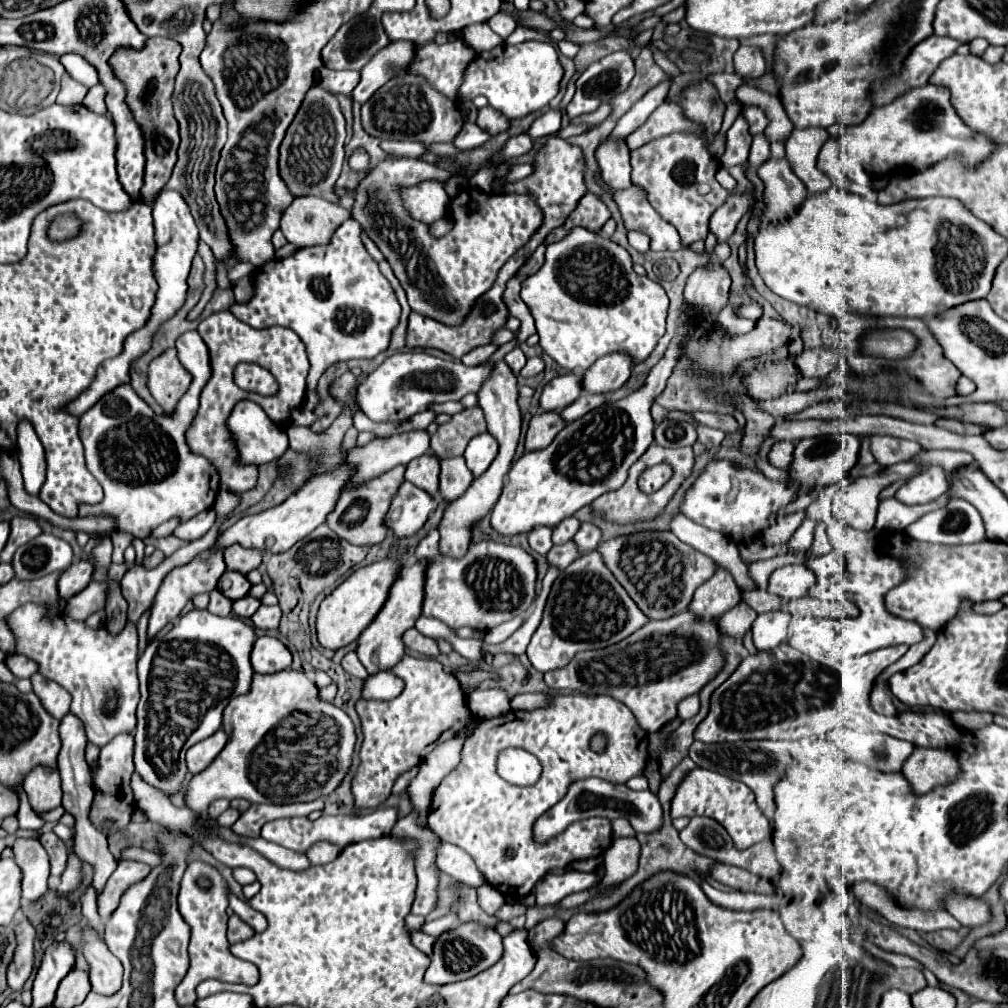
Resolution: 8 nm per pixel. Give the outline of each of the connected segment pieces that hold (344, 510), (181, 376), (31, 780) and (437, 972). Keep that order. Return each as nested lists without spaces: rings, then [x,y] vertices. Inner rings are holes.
[[[395,466],[389,472],[375,476],[363,484],[357,484],[355,488],[349,488],[341,494],[341,500],[337,502],[337,508],[329,514],[327,526],[337,532],[337,536],[345,538],[347,542],[355,544],[355,546],[373,546],[385,540],[389,528],[385,526],[385,514],[391,506],[391,500],[395,498],[399,486],[403,484],[403,474],[405,474],[405,466]]]
[[[169,348],[157,358],[153,358],[147,370],[147,388],[155,402],[167,414],[175,410],[177,402],[187,392],[191,380],[193,376],[179,362],[175,348]]]
[[[35,766],[25,776],[25,792],[35,812],[47,812],[61,806],[61,778],[57,768]]]
[[[461,924],[445,934],[441,934],[441,938],[437,938],[435,946],[433,946],[433,956],[431,956],[431,966],[425,972],[425,982],[427,984],[435,984],[435,986],[443,986],[443,984],[453,984],[453,982],[461,982],[467,980],[471,976],[475,976],[477,972],[487,970],[489,966],[493,966],[499,956],[503,952],[503,944],[501,944],[501,936],[485,924]]]

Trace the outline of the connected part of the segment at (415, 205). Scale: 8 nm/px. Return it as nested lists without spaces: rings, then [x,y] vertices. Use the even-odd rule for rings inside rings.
[[[423,182],[419,186],[403,190],[403,200],[411,216],[421,222],[433,224],[447,216],[449,196],[437,182]]]

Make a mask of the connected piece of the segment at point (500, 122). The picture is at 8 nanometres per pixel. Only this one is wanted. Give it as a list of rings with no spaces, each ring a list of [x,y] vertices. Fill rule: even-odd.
[[[485,106],[479,110],[479,116],[477,116],[477,126],[487,130],[489,134],[499,134],[499,132],[507,132],[511,122],[507,116],[503,116],[501,112],[497,112],[495,108],[491,106]]]

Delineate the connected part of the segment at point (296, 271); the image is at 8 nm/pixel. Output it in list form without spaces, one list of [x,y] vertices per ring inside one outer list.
[[[345,220],[331,236],[333,242],[319,246],[299,248],[289,258],[275,258],[269,264],[255,270],[257,290],[255,296],[247,304],[233,304],[231,312],[245,324],[253,328],[269,328],[283,326],[291,328],[305,344],[311,370],[307,376],[307,388],[317,388],[319,376],[335,362],[351,360],[351,358],[375,358],[385,352],[391,342],[391,332],[399,324],[401,306],[397,296],[387,282],[387,278],[379,272],[377,262],[365,250],[361,242],[361,226],[355,220]]]

